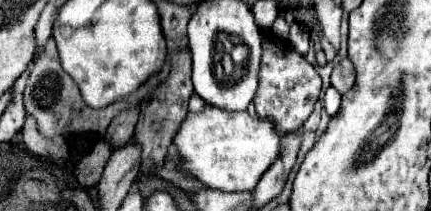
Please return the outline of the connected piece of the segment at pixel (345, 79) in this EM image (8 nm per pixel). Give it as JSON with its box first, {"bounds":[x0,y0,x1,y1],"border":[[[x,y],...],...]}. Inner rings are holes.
{"bounds":[331,59,355,95],"border":[[[343,59],[341,63],[335,65],[333,73],[331,73],[331,85],[343,95],[345,91],[349,91],[355,83],[355,69],[351,65],[349,59]]]}

